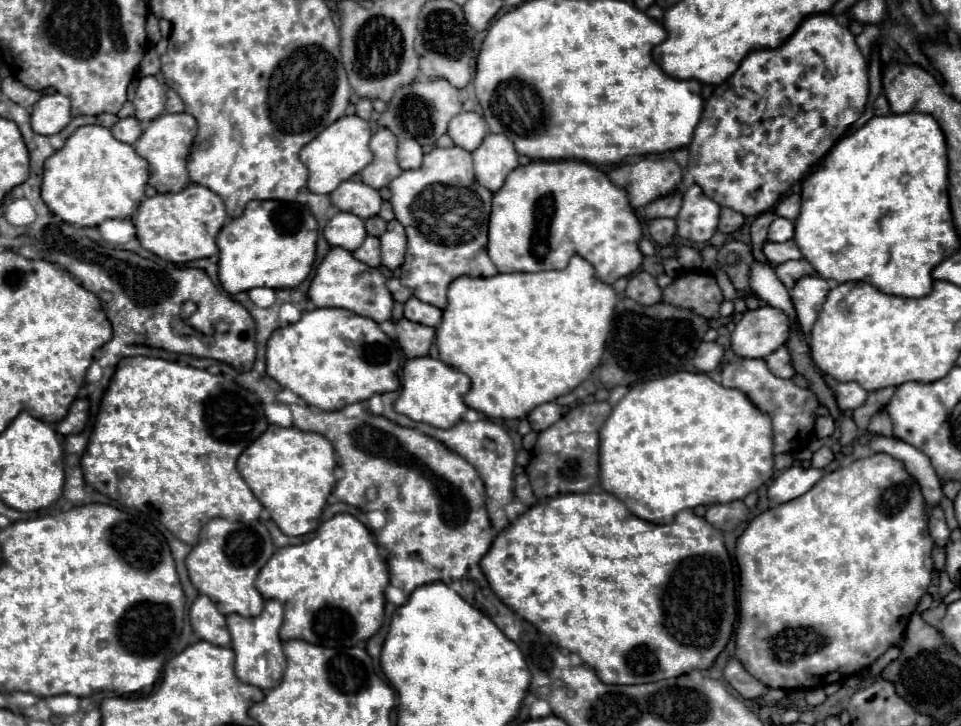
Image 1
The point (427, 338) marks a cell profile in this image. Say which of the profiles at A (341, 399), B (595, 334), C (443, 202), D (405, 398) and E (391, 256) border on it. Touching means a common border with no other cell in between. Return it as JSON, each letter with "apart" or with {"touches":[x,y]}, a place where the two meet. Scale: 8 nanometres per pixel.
{"A":{"touches":[399,345]},"B":{"touches":[435,334]},"C":"apart","D":{"touches":[416,357]},"E":"apart"}

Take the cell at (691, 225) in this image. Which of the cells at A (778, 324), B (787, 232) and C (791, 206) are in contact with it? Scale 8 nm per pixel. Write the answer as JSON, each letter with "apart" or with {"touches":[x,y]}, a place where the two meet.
{"A":"apart","B":"apart","C":"apart"}

